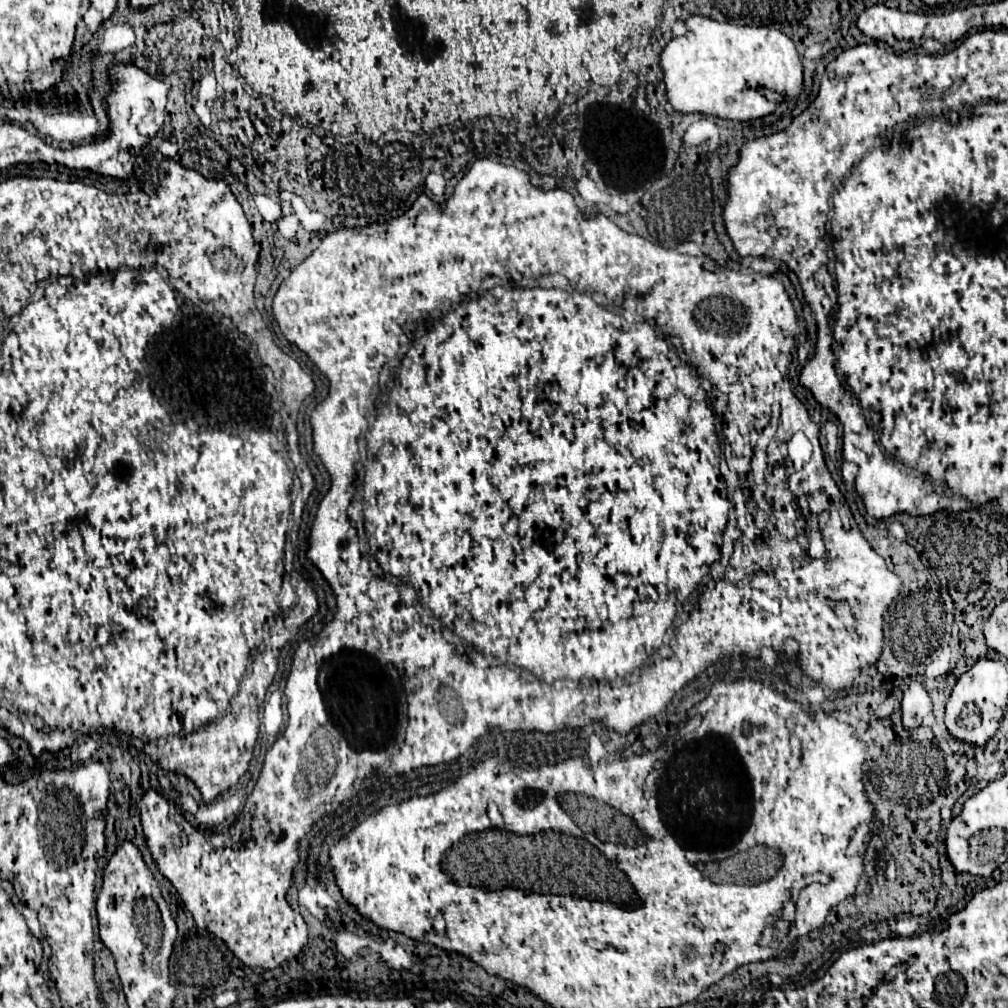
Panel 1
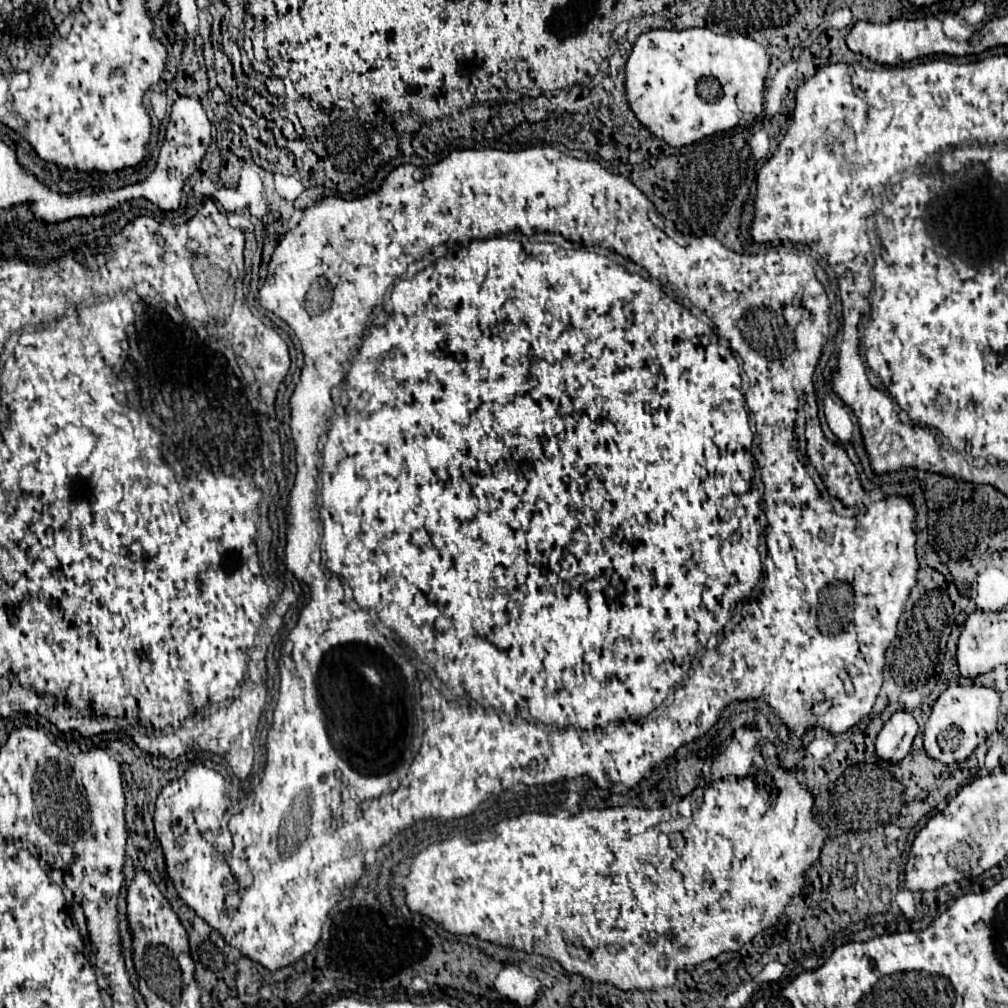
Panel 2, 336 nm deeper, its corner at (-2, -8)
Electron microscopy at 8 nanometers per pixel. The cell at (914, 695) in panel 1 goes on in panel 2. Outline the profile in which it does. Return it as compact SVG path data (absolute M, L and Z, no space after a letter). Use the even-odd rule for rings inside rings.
M896 712L876 736L876 756L886 762L900 762L912 748L918 724L910 712Z

